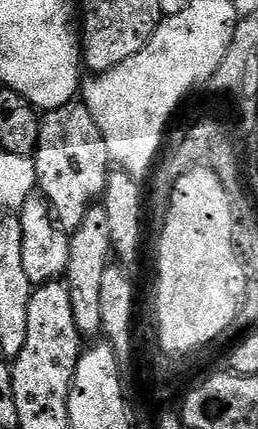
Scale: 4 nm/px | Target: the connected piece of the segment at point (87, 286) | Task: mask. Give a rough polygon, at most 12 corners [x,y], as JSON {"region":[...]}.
{"region":[[108,213],[70,235],[64,282],[79,335],[102,335],[100,287],[112,250]]}

